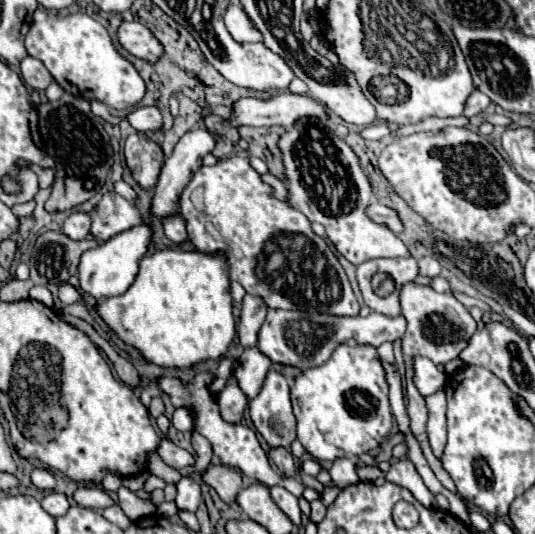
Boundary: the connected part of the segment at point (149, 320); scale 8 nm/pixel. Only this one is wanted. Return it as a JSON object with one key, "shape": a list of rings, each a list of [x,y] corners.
{"shape":[[[164,249],[152,255],[144,255],[140,259],[136,281],[128,287],[128,291],[118,297],[98,301],[96,313],[110,327],[110,331],[114,331],[126,345],[140,351],[146,361],[164,369],[190,369],[192,365],[208,359],[222,359],[236,335],[228,285],[228,265],[222,257],[210,257],[200,251],[188,253]]]}

